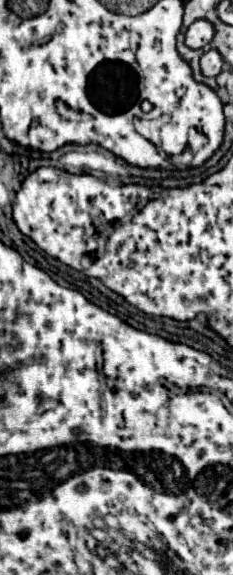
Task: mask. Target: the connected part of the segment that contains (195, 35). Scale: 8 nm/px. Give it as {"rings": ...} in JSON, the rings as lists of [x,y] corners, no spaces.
{"rings":[[[194,21],[186,31],[186,47],[188,49],[202,49],[206,47],[214,37],[214,27],[208,21]]]}

